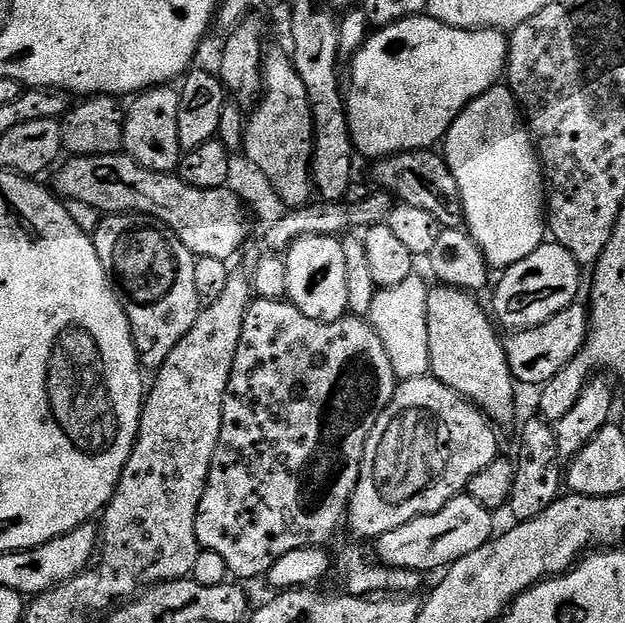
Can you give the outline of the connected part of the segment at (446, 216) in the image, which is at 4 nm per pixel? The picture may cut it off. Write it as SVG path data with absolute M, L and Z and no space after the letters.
M434 149L406 150L404 154L392 154L389 158L380 158L374 163L375 178L380 187L392 194L395 199L405 204L413 204L413 208L421 208L437 216L444 228L459 228L464 225L463 201L461 188L457 188L457 180L449 168L446 157L442 153L434 154Z

